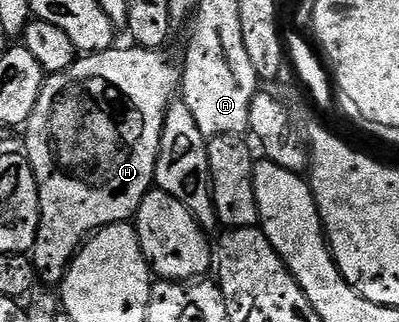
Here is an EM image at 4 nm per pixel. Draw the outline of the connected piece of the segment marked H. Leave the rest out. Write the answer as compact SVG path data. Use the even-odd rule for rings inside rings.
M127 45L128 47L113 46L107 51L93 51L77 58L76 62L57 75L48 75L44 81L44 88L38 97L38 105L34 105L34 113L28 118L24 135L24 147L26 158L38 185L38 197L40 198L40 224L36 240L30 252L32 265L36 269L36 274L45 284L59 285L64 281L64 274L68 272L68 266L72 263L77 251L84 246L86 240L101 231L104 227L109 227L115 223L127 223L135 216L136 210L142 205L142 201L153 190L156 177L156 162L160 152L160 142L162 141L162 129L164 128L164 118L168 113L168 107L174 101L172 95L181 90L182 75L172 63L164 56L163 50L145 51L143 47Z

